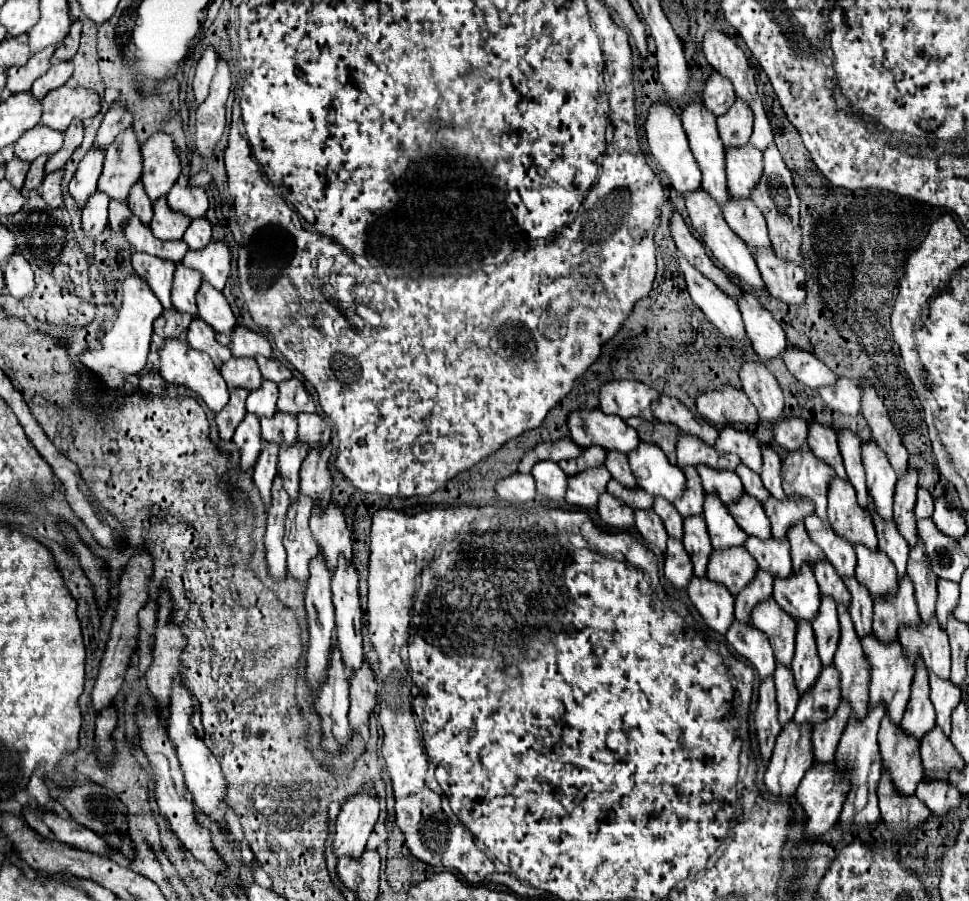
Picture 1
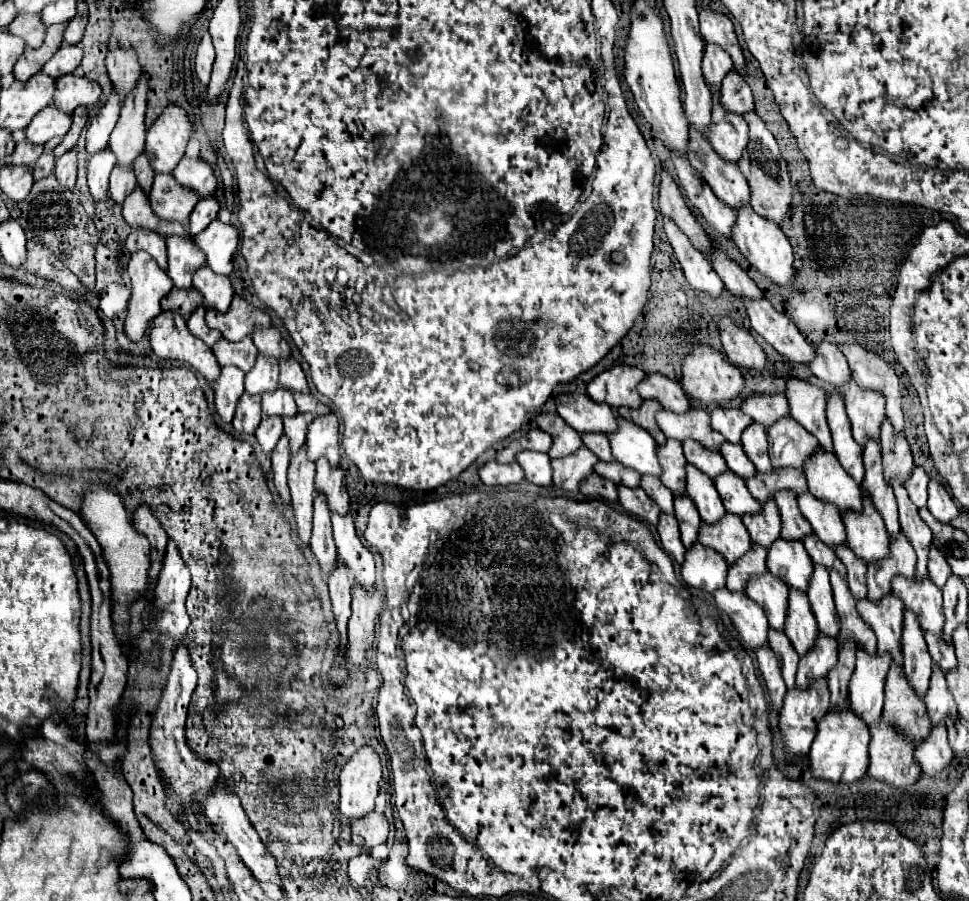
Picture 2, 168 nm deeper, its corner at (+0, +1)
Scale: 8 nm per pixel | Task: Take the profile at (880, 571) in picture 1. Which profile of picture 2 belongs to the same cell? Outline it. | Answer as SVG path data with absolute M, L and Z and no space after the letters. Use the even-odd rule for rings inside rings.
M864 496L864 512L842 512L848 534L848 548L866 564L876 564L890 554L890 538L882 524L882 516Z

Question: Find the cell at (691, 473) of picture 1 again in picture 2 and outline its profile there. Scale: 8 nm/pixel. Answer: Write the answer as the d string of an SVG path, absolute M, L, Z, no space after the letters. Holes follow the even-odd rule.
M668 440L664 446L656 448L660 466L664 470L662 484L674 494L686 494L686 458L682 452L682 444L678 440Z

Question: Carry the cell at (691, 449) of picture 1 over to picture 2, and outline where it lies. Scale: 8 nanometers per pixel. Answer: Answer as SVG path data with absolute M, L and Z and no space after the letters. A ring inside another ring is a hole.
M692 408L692 412L688 412L688 414L674 414L674 412L662 410L662 412L658 412L656 420L658 420L658 426L662 428L662 432L668 438L674 438L678 442L696 440L704 448L716 450L716 452L720 450L722 442L726 442L722 434L718 434L710 428L710 416L700 408Z

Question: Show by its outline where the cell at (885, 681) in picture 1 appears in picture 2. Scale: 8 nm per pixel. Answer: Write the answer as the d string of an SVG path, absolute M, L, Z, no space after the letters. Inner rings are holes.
M886 596L886 600L874 604L870 600L858 602L858 614L862 620L874 630L878 638L878 654L890 654L892 662L902 666L902 620L904 620L904 604Z

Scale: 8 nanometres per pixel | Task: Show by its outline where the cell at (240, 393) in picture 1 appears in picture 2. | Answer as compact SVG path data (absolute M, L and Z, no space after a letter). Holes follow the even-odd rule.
M222 368L222 376L216 382L216 412L220 414L222 422L230 424L238 406L238 398L244 394L244 372L238 368Z

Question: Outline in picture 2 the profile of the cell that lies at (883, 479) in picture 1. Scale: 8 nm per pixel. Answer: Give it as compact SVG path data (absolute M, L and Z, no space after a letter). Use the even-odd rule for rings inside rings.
M850 380L844 390L844 404L858 446L864 448L868 440L878 440L882 418L886 418L882 394L862 390L854 380Z

